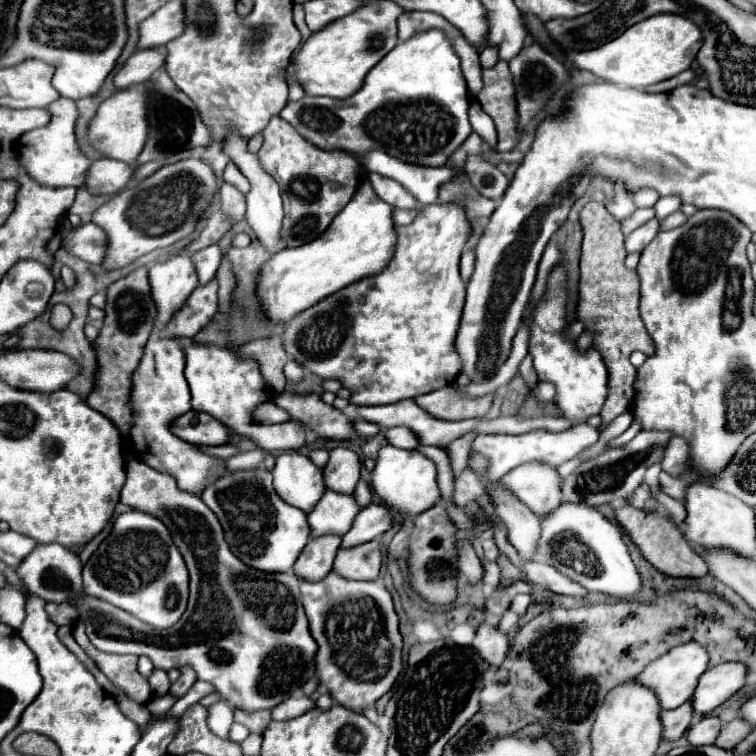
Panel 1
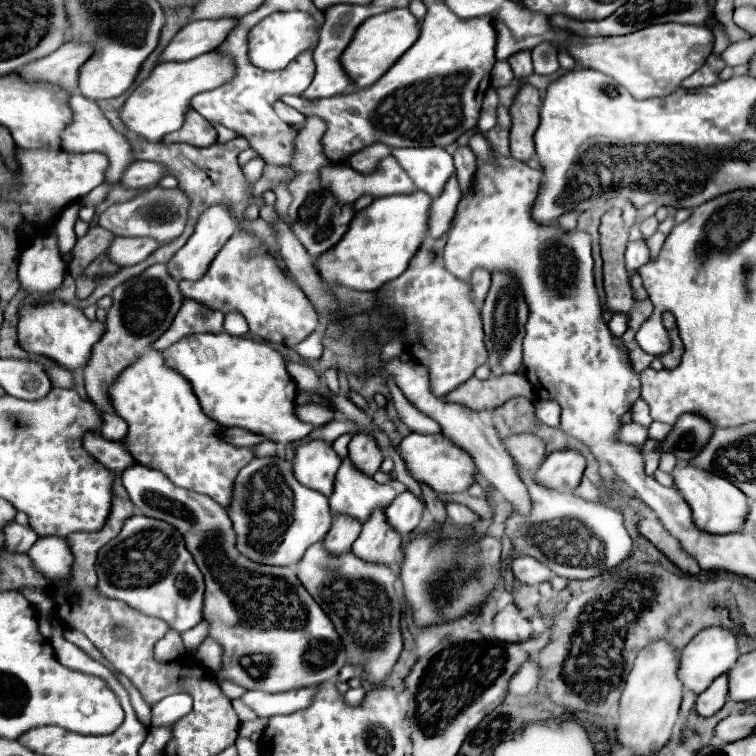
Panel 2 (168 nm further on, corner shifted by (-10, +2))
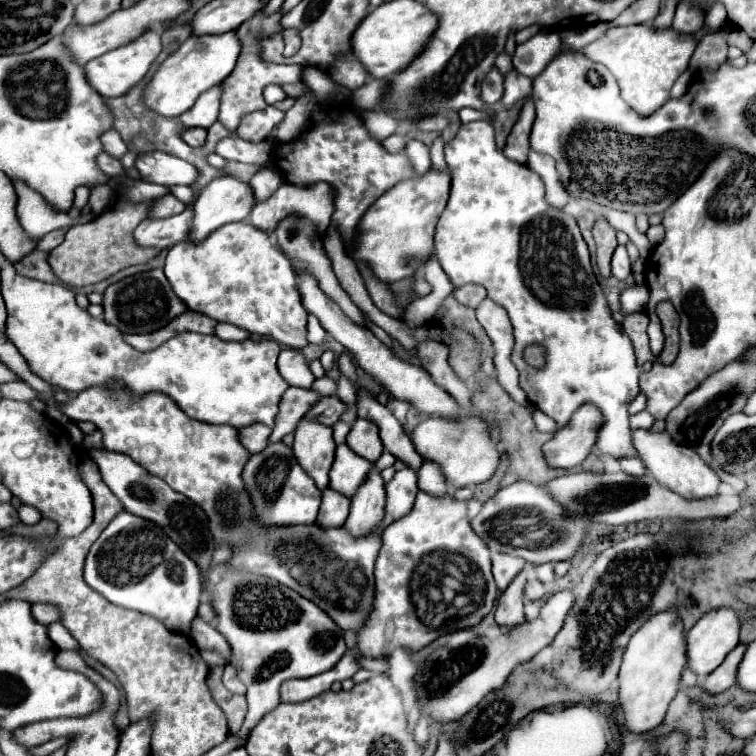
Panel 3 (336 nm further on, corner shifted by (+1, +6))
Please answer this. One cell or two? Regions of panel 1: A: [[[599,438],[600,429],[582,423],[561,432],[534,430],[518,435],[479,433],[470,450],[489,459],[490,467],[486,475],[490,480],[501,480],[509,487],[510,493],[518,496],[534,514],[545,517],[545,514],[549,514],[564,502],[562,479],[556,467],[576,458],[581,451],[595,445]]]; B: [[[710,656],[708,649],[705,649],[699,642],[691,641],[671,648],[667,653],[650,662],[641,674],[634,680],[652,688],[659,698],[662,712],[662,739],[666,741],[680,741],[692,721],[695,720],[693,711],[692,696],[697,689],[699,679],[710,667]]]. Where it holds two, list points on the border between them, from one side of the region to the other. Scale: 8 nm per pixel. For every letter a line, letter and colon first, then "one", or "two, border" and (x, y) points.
A: two, border (555, 467), (543, 461), (529, 461), (517, 465), (499, 479)
B: two, border (691, 699), (689, 698), (676, 707), (662, 711)

